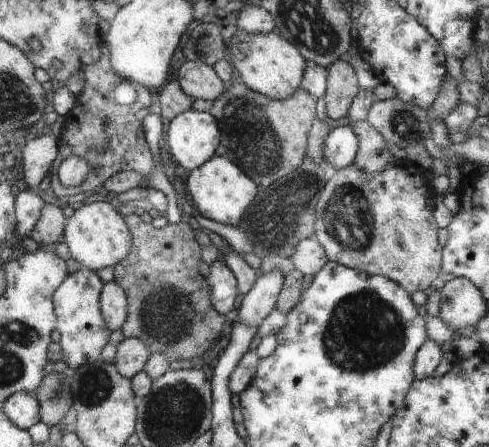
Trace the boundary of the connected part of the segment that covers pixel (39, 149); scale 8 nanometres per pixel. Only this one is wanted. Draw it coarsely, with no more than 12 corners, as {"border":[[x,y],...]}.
{"border":[[53,133],[23,149],[26,182],[40,186],[58,160]]}

